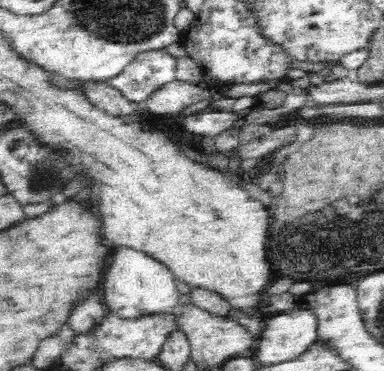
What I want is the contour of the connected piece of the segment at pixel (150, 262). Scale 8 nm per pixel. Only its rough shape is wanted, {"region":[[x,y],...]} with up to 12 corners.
{"region":[[130,245],[102,275],[120,316],[168,314],[180,295],[174,272]]}

